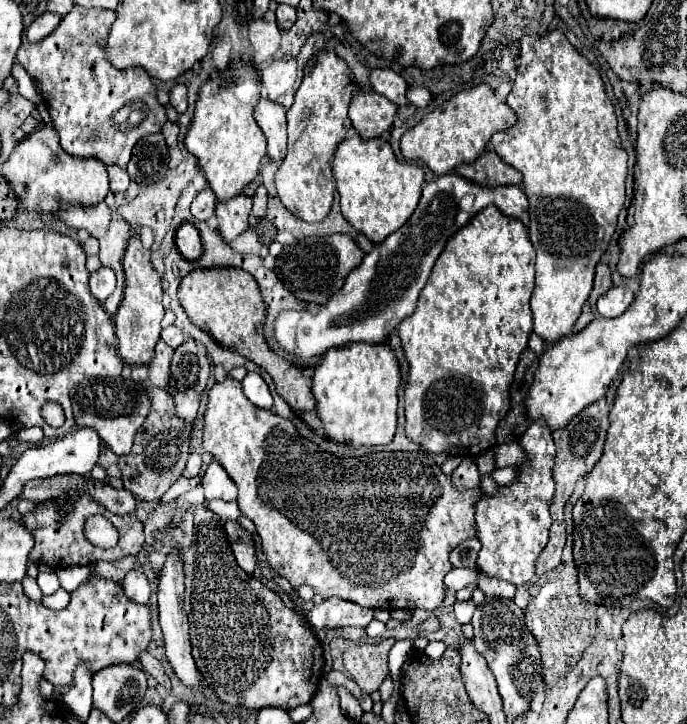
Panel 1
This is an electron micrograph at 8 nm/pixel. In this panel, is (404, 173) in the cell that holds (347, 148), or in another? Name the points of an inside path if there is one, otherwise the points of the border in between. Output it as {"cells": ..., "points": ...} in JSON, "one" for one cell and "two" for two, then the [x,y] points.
{"cells":"one","points":[[373,174],[405,171]]}

